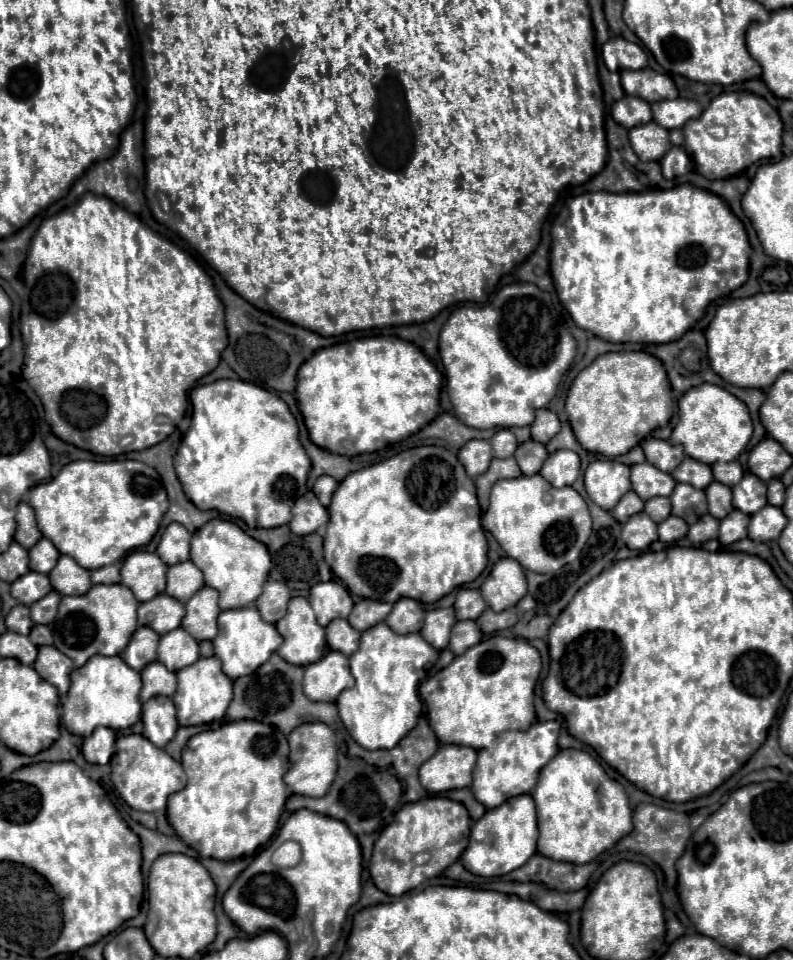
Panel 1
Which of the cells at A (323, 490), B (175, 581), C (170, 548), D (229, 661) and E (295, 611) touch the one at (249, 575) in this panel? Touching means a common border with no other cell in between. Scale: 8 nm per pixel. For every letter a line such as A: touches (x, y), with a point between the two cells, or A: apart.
A: apart
B: touches (199, 569)
C: touches (189, 545)
D: touches (237, 608)
E: apart

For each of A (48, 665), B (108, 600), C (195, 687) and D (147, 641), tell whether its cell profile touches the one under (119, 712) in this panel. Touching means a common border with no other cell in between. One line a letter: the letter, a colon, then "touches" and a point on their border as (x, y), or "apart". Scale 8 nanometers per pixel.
A: touches (69, 683)
B: touches (94, 655)
C: apart
D: touches (128, 664)

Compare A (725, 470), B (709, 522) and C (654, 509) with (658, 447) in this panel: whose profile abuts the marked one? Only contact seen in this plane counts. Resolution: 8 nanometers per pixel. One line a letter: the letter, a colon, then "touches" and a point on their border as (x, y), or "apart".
A: apart
B: apart
C: apart

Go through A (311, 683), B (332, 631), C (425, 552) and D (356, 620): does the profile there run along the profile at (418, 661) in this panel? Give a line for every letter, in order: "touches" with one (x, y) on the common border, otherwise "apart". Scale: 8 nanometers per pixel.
A: touches (353, 679)
B: touches (358, 645)
C: apart
D: touches (373, 626)

